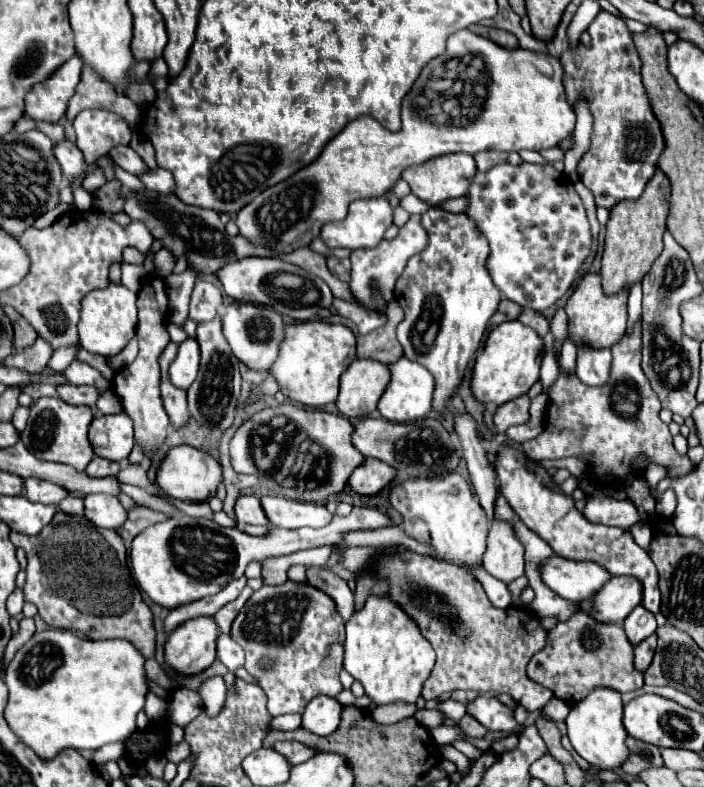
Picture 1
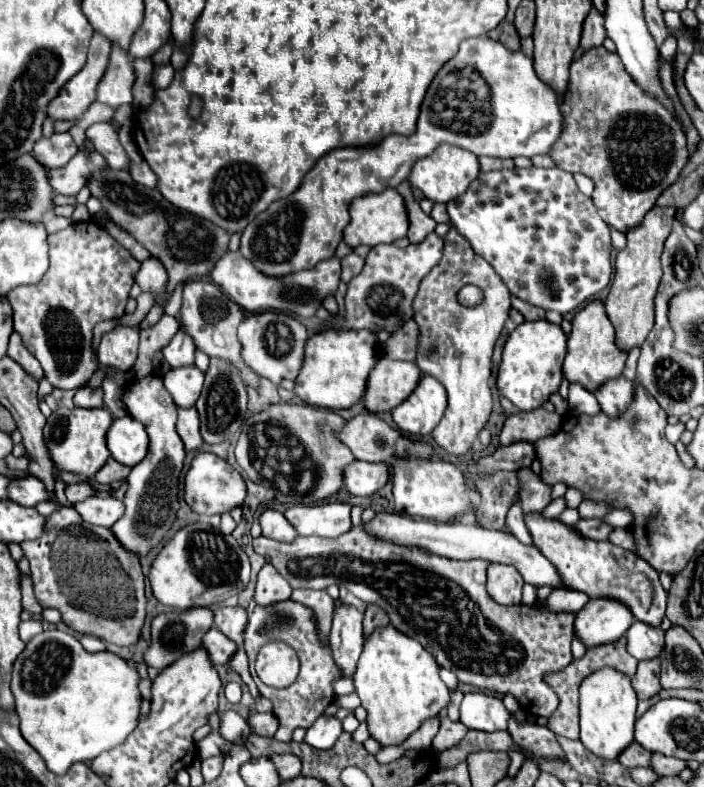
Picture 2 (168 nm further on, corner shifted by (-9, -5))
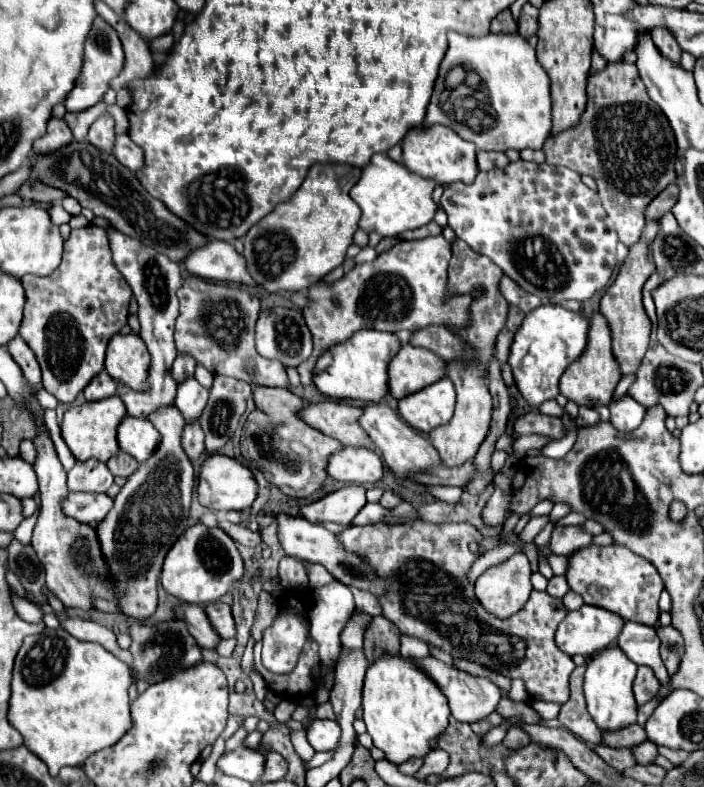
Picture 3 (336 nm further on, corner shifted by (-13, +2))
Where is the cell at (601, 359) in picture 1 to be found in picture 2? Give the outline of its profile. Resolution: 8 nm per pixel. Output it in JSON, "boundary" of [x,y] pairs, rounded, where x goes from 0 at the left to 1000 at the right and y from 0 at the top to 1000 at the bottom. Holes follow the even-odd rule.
{"boundary":[[[878,478],[875,483],[864,483],[864,488],[855,488],[844,498],[844,503],[864,529],[875,529],[878,524],[892,518],[892,513],[898,511],[898,498],[898,485],[886,478]]]}

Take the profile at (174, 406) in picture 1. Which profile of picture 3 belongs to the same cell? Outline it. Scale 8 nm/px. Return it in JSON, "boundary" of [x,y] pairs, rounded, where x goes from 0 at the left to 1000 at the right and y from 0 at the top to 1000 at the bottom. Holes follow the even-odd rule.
{"boundary":[[[281,535],[261,543],[259,568],[261,568],[261,576],[267,578],[270,586],[278,586],[290,576],[290,548],[284,545]]]}

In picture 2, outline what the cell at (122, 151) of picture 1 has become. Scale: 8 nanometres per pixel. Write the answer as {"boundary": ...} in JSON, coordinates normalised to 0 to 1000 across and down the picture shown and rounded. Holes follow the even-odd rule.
{"boundary":[[[153,155],[131,158],[122,165],[122,173],[134,180],[136,191],[151,201],[156,213],[162,213],[162,216],[179,216],[182,219],[182,196],[176,193],[176,188],[173,188],[173,183],[168,178],[168,168],[159,165],[153,160]]]}

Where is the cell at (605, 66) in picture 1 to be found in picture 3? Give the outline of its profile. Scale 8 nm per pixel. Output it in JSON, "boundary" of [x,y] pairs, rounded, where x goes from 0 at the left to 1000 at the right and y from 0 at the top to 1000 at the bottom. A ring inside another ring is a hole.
{"boundary":[[[866,80],[858,90],[835,98],[835,133],[824,149],[824,156],[807,166],[793,169],[790,174],[773,182],[776,207],[798,210],[821,222],[838,222],[849,235],[852,258],[861,271],[872,278],[878,306],[889,314],[901,311],[909,304],[915,291],[915,266],[920,255],[926,255],[940,240],[946,240],[957,227],[957,207],[960,207],[960,179],[949,151],[938,141],[938,136],[920,123],[918,111],[906,95],[903,83],[898,80]]]}

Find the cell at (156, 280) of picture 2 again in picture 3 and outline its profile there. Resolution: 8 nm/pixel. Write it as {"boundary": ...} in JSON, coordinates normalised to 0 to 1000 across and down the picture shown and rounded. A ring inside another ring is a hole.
{"boundary":[[[153,288],[151,299],[153,299],[159,324],[162,324],[162,334],[165,334],[168,344],[176,349],[176,355],[182,357],[182,362],[196,382],[196,405],[202,413],[199,426],[216,451],[216,466],[213,466],[213,479],[210,479],[213,497],[196,499],[196,497],[188,497],[188,494],[170,489],[168,502],[176,510],[182,527],[210,532],[210,527],[219,525],[222,520],[227,520],[233,515],[247,515],[247,504],[250,504],[250,487],[241,479],[241,466],[244,466],[244,459],[250,456],[247,408],[253,403],[250,367],[259,362],[256,337],[247,332],[239,332],[239,327],[233,327],[230,321],[222,321],[222,316],[210,316],[207,311],[199,311],[199,306],[193,306],[188,301],[176,301],[176,296],[170,296],[162,288]]]}

